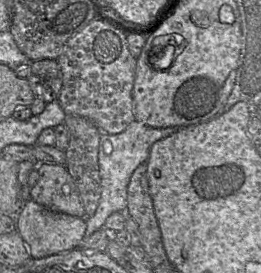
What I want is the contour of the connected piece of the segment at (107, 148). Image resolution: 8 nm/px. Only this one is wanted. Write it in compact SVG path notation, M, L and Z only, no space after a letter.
M135 120L119 134L101 134L98 152L101 197L94 215L85 219L85 237L90 237L98 230L102 230L107 218L114 212L126 210L127 187L133 172L140 164L147 162L150 148L156 141L172 135L178 129L180 128L151 128Z

